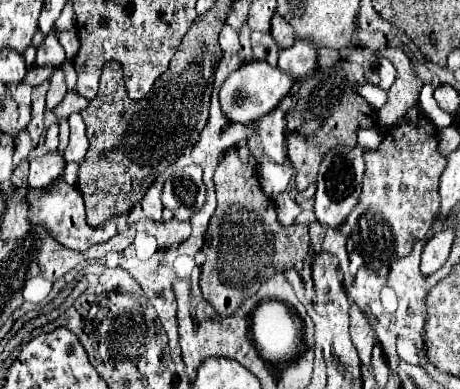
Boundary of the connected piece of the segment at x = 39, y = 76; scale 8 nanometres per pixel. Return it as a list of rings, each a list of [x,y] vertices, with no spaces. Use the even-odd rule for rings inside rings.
[[[31,66],[31,68],[27,70],[25,82],[27,82],[29,86],[37,86],[37,84],[41,84],[45,78],[49,78],[49,76],[53,74],[53,70],[55,70],[55,68],[41,68],[41,66]]]

